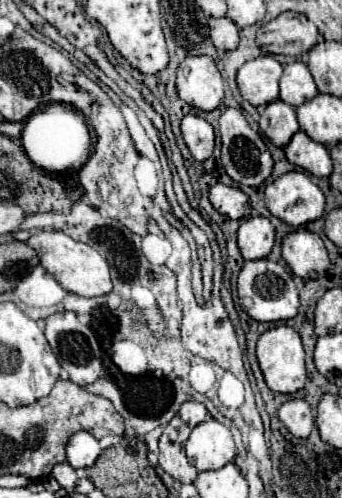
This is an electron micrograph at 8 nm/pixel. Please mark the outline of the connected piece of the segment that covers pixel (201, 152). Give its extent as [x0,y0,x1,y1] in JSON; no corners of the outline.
[181,114,215,162]

